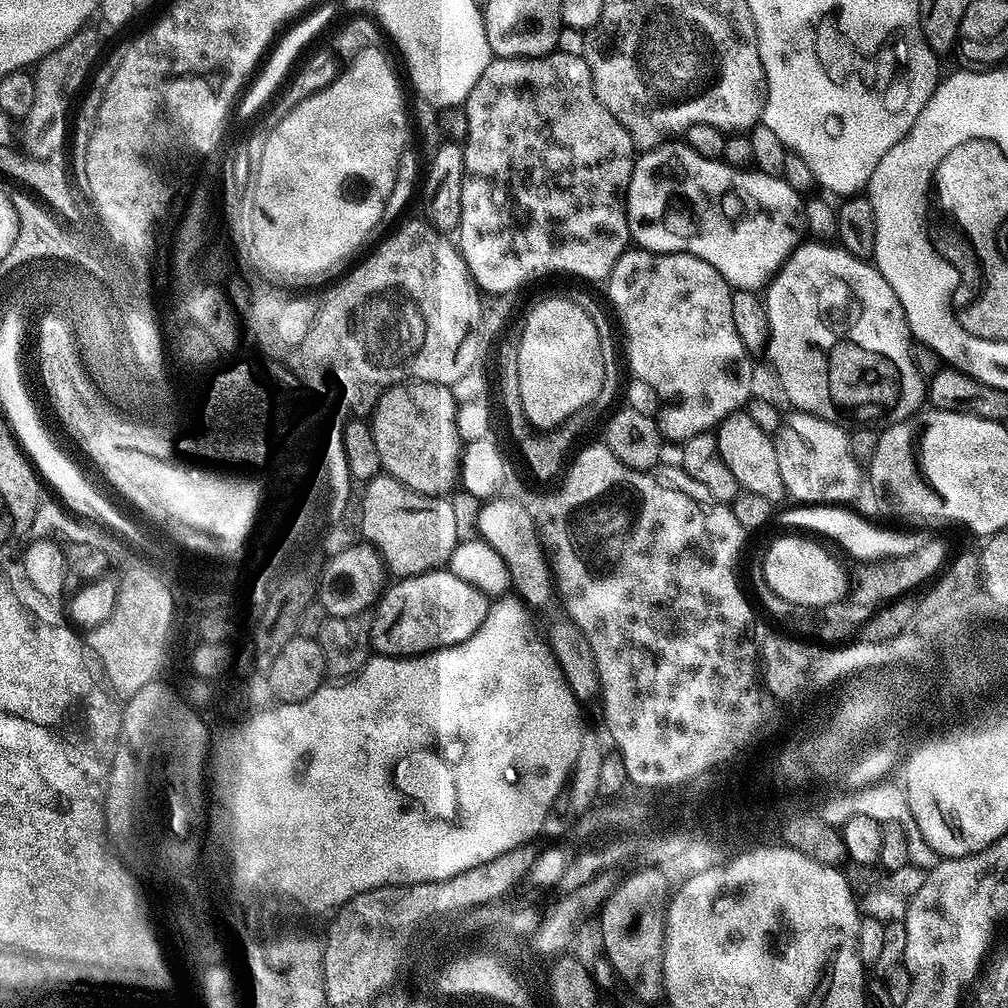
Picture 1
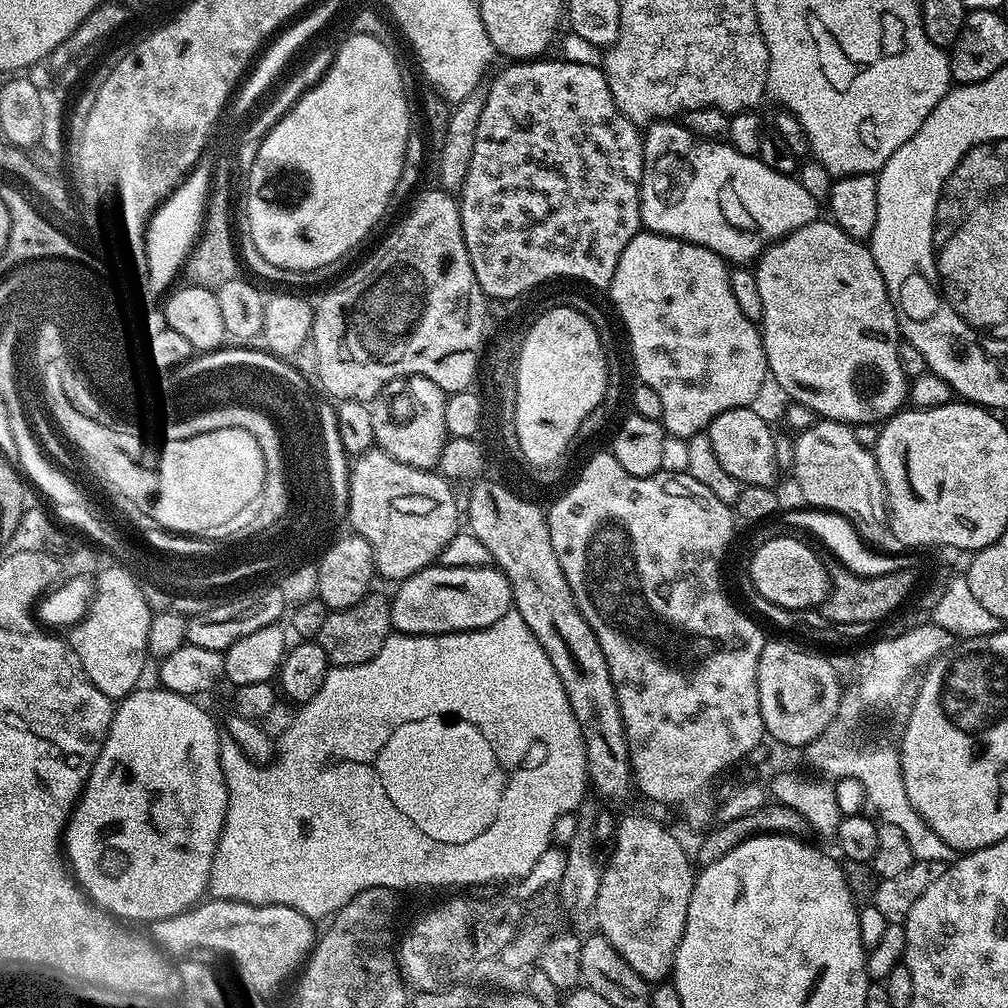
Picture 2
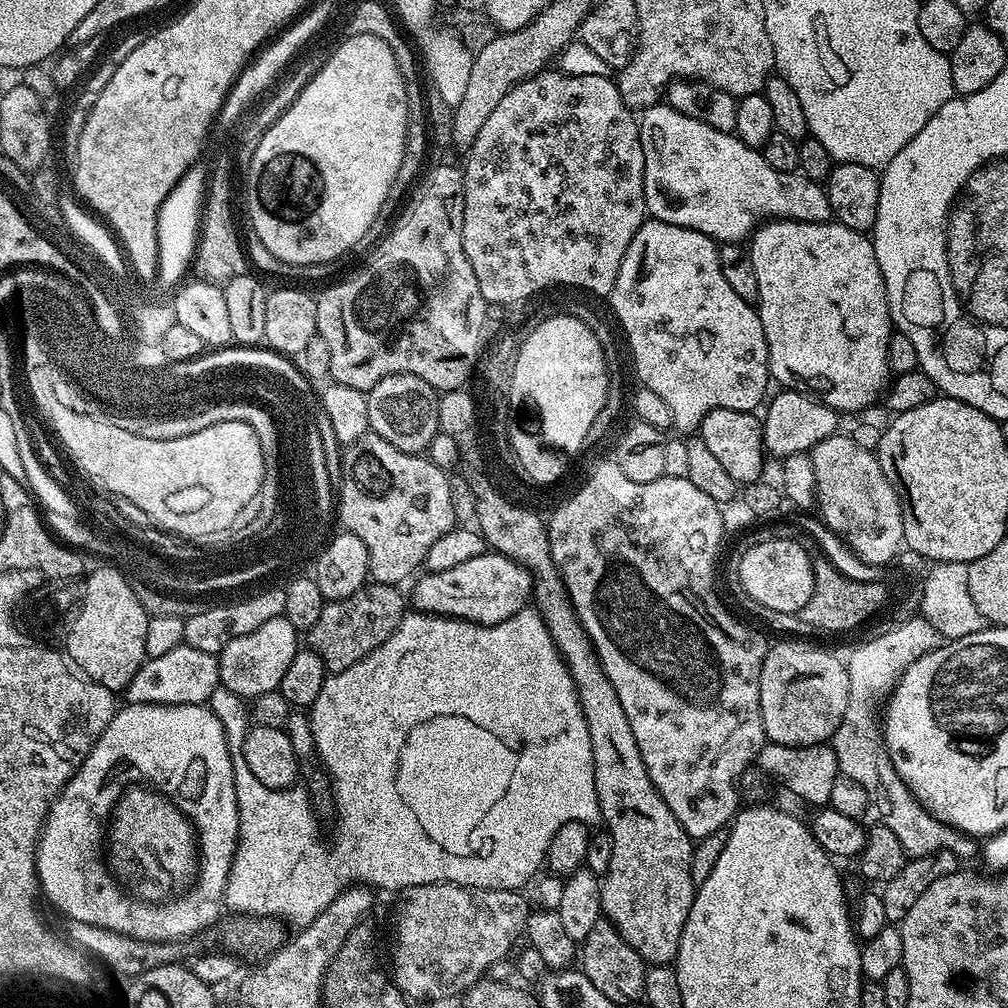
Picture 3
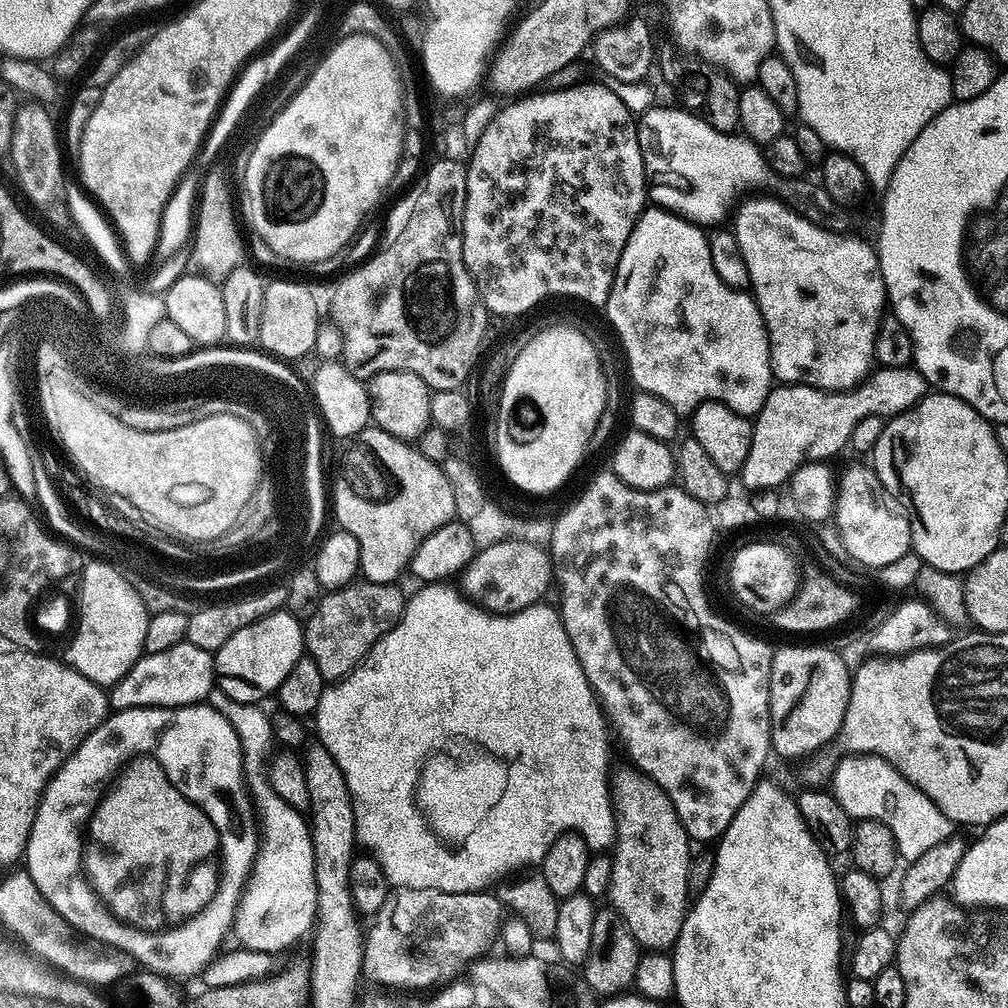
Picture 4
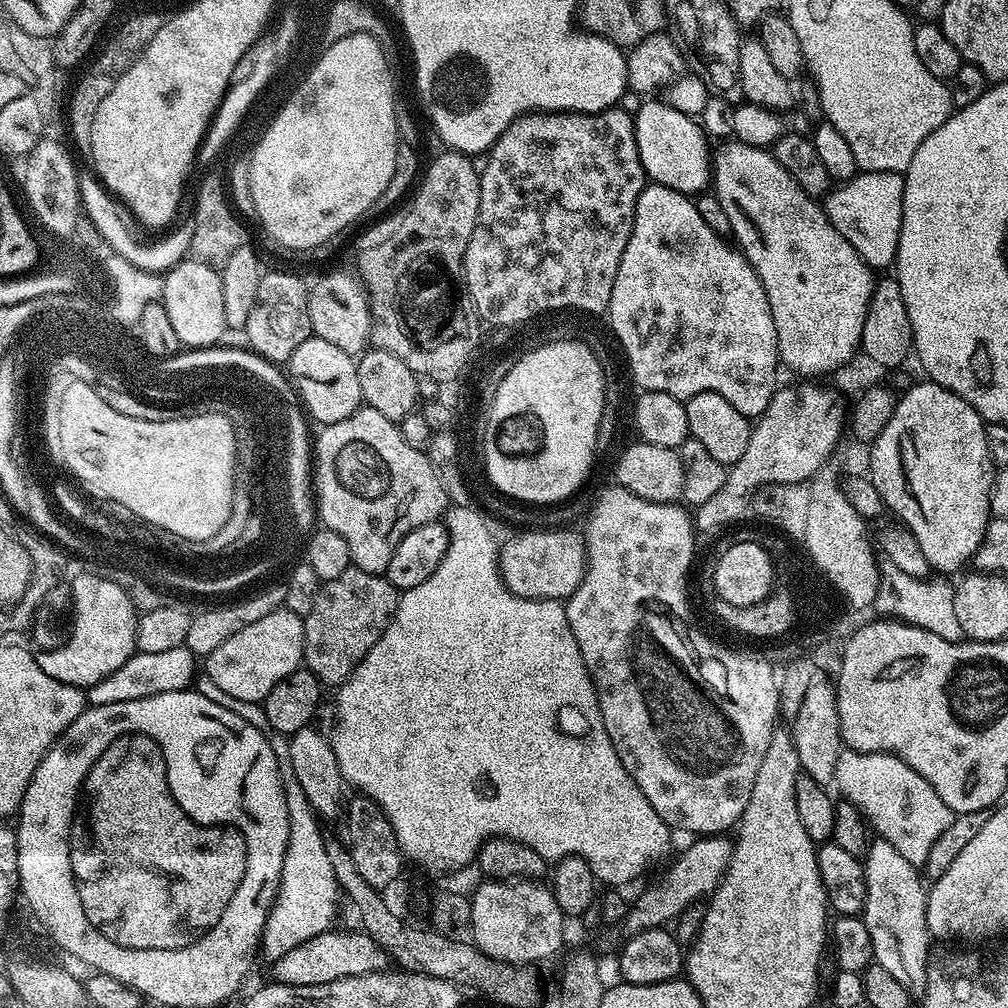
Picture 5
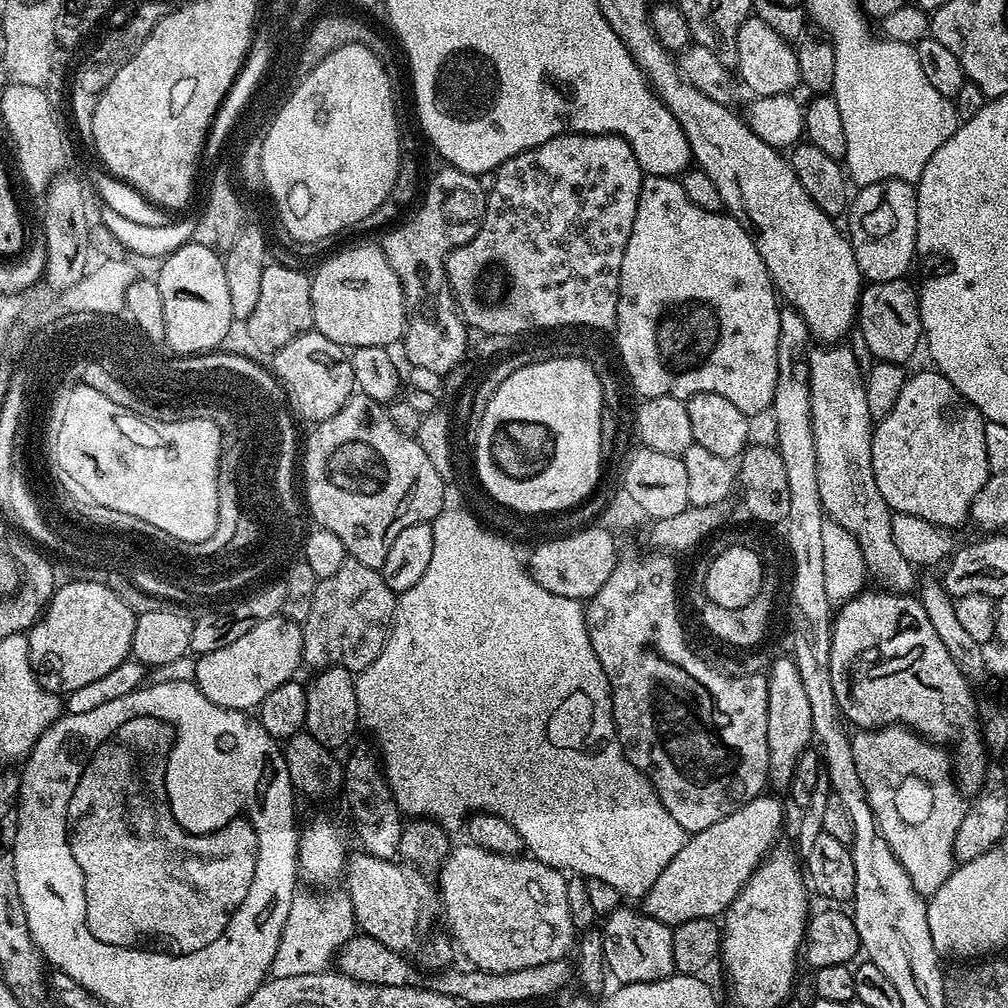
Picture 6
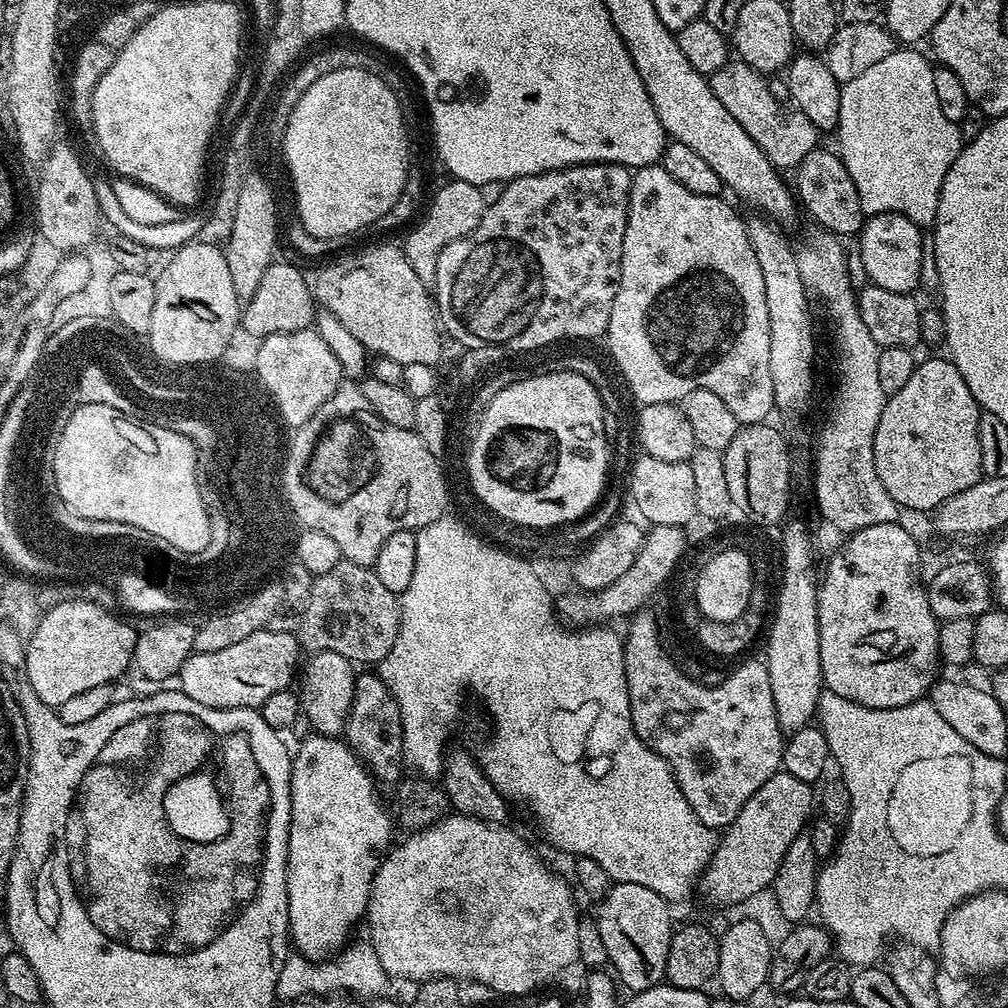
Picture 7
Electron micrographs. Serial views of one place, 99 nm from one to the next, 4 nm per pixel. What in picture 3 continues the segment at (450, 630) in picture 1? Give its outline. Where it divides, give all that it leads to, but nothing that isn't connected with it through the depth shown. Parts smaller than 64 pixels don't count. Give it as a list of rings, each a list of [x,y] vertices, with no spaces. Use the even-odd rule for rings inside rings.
[[[485,550],[478,558],[470,558],[470,562],[462,562],[462,566],[454,566],[454,570],[428,572],[412,588],[410,600],[417,609],[433,616],[452,616],[455,620],[469,620],[471,624],[497,624],[523,608],[529,607],[532,594],[532,573],[514,562],[508,556],[495,550]]]

